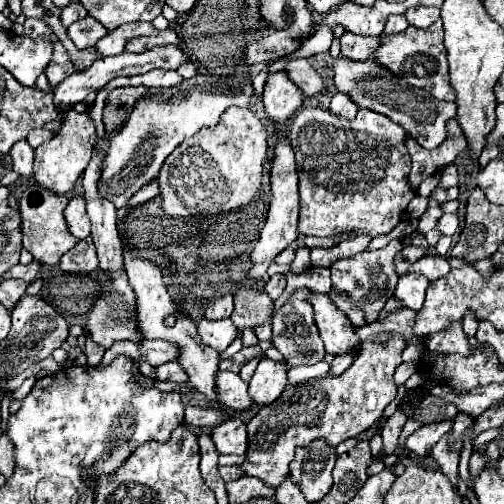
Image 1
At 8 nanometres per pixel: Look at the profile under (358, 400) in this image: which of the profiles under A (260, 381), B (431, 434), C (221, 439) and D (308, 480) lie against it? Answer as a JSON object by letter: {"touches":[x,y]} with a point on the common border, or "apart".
{"A":{"touches":[277,397]},"B":"apart","C":{"touches":[247,438]},"D":{"touches":[305,445]}}

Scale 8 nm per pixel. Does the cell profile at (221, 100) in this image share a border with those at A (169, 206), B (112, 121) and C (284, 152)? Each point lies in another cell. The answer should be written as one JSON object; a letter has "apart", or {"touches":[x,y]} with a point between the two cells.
{"A":{"touches":[196,132]},"B":{"touches":[132,110]},"C":"apart"}

